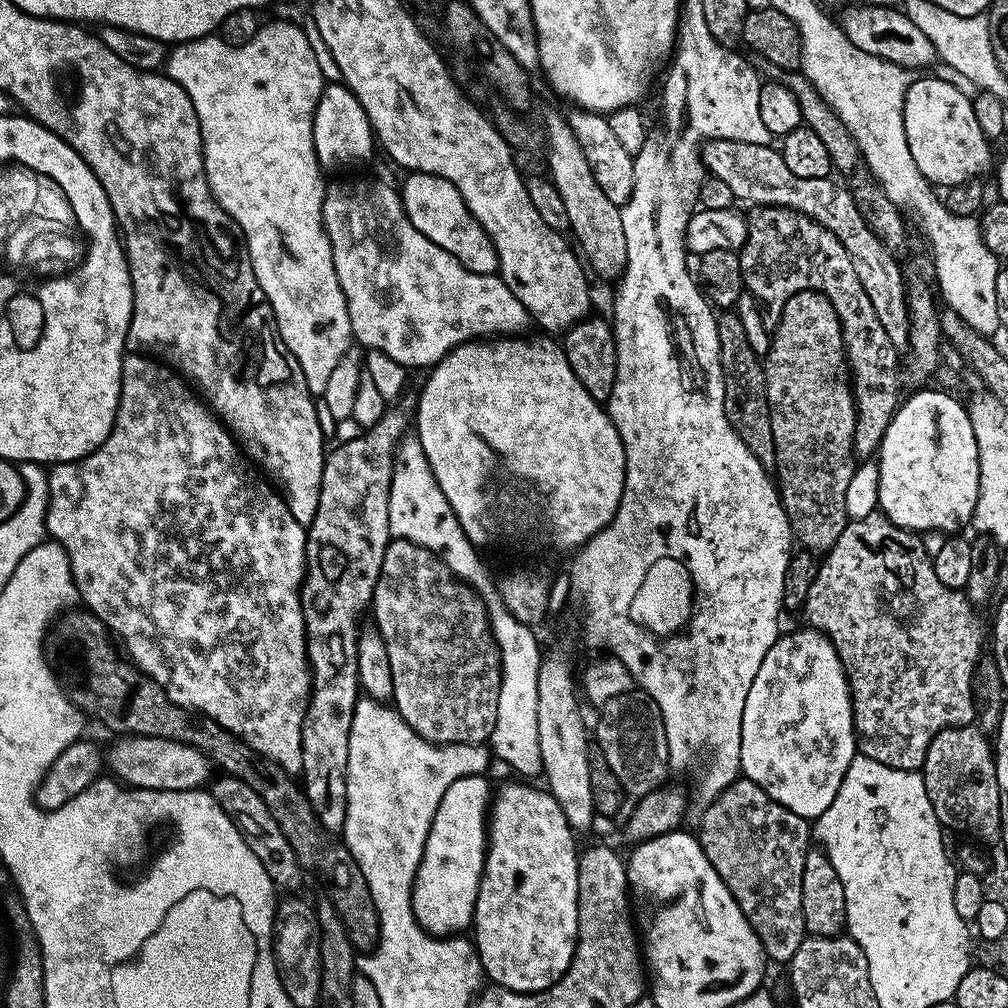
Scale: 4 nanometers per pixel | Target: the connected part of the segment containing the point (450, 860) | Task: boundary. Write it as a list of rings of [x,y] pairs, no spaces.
[[[487,775],[458,778],[458,782],[442,794],[442,802],[438,802],[416,871],[416,881],[412,883],[412,909],[416,921],[433,936],[447,938],[460,934],[467,924],[469,927],[473,923],[480,879],[484,876],[490,801],[494,796],[494,788],[488,785],[488,779]]]

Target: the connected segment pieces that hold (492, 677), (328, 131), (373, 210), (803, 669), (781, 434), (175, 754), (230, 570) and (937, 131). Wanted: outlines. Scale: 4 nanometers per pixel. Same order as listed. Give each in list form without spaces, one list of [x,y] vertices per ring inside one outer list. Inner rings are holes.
[[[395,538],[389,539],[386,546],[386,554],[382,558],[382,574],[378,574],[378,582],[374,586],[374,594],[372,595],[372,603],[370,605],[370,612],[373,612],[374,623],[378,626],[384,641],[386,642],[386,654],[390,654],[390,674],[394,678],[394,694],[391,698],[391,703],[394,705],[397,712],[406,723],[412,727],[419,736],[426,738],[432,744],[483,744],[491,741],[492,731],[494,730],[494,722],[498,722],[498,694],[500,693],[500,648],[496,645],[496,640],[492,636],[492,621],[488,619],[488,607],[484,605],[480,598],[480,593],[472,587],[471,584],[465,584],[464,581],[456,579],[456,576],[451,570],[438,559],[429,548],[418,546],[409,540],[398,540]]]
[[[329,83],[320,95],[320,101],[312,115],[312,133],[318,162],[321,169],[329,173],[352,168],[372,156],[372,144],[374,148],[372,123],[368,121],[366,110],[362,110],[356,95],[349,88],[345,88],[343,83]]]
[[[340,180],[337,184],[329,183],[324,189],[324,229],[330,238],[330,246],[334,254],[334,270],[338,274],[338,282],[342,286],[342,294],[346,298],[352,335],[365,349],[381,351],[382,354],[389,355],[408,370],[413,370],[413,368],[428,370],[436,365],[447,352],[453,352],[460,344],[467,344],[477,338],[516,338],[527,333],[524,331],[527,330],[528,324],[530,325],[528,311],[526,306],[522,306],[522,302],[518,302],[518,298],[514,298],[510,286],[506,286],[506,282],[501,280],[499,275],[487,276],[466,270],[466,266],[462,266],[462,262],[458,262],[458,258],[454,258],[446,250],[442,250],[442,246],[430,242],[430,238],[426,238],[426,234],[422,234],[422,230],[418,230],[412,225],[410,218],[404,212],[401,193],[397,189],[395,192],[390,185],[383,184],[380,180]]]
[[[807,626],[801,628],[801,632],[785,631],[779,636],[774,642],[774,646],[770,646],[766,658],[762,658],[762,666],[758,666],[758,674],[754,674],[754,683],[750,686],[750,694],[746,694],[746,706],[742,710],[740,768],[745,779],[755,782],[780,805],[786,806],[792,813],[798,814],[799,817],[815,820],[829,808],[830,803],[837,796],[842,778],[845,777],[850,762],[858,754],[858,741],[856,739],[856,723],[852,717],[852,692],[848,689],[848,679],[834,646],[828,641],[824,633],[816,631],[815,628]]]
[[[799,292],[786,302],[771,333],[772,345],[764,360],[766,394],[770,402],[770,426],[774,430],[776,466],[774,480],[788,515],[795,543],[813,554],[827,554],[848,525],[846,489],[858,467],[855,453],[856,398],[846,363],[844,335],[834,306],[820,292]]]
[[[124,736],[117,740],[120,741],[112,749],[107,749],[106,768],[107,771],[112,771],[109,773],[121,785],[146,790],[203,789],[213,775],[213,765],[207,757],[194,750],[194,746],[153,736]]]
[[[125,355],[114,426],[98,450],[86,454],[81,460],[51,465],[48,472],[48,512],[44,516],[44,526],[47,535],[62,545],[70,558],[72,581],[76,583],[82,604],[84,600],[85,606],[109,628],[109,633],[117,632],[120,635],[119,643],[122,648],[124,643],[123,651],[127,659],[154,682],[158,682],[158,686],[162,686],[162,690],[178,706],[193,708],[196,712],[214,718],[214,722],[247,740],[254,751],[269,756],[278,766],[282,766],[282,770],[300,774],[302,722],[306,718],[308,698],[312,694],[308,635],[304,629],[304,614],[300,609],[300,586],[304,583],[308,533],[305,525],[299,524],[294,514],[290,514],[283,495],[261,475],[257,465],[244,455],[232,433],[209,411],[203,399],[195,400],[192,397],[193,389],[188,389],[183,382],[167,363],[151,355]]]
[[[929,74],[925,80],[913,79],[908,85],[904,99],[904,125],[910,154],[918,170],[922,170],[933,186],[951,186],[979,177],[979,172],[992,160],[992,152],[988,149],[991,148],[990,142],[982,134],[978,118],[974,118],[972,101],[966,98],[966,94],[958,94],[950,82],[935,74]]]

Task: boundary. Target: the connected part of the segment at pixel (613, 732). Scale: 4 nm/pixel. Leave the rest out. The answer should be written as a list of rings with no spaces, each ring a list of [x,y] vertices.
[[[643,690],[624,692],[599,709],[600,721],[594,724],[594,740],[599,744],[608,769],[618,778],[629,797],[639,798],[665,786],[670,773],[666,726],[658,702]]]

